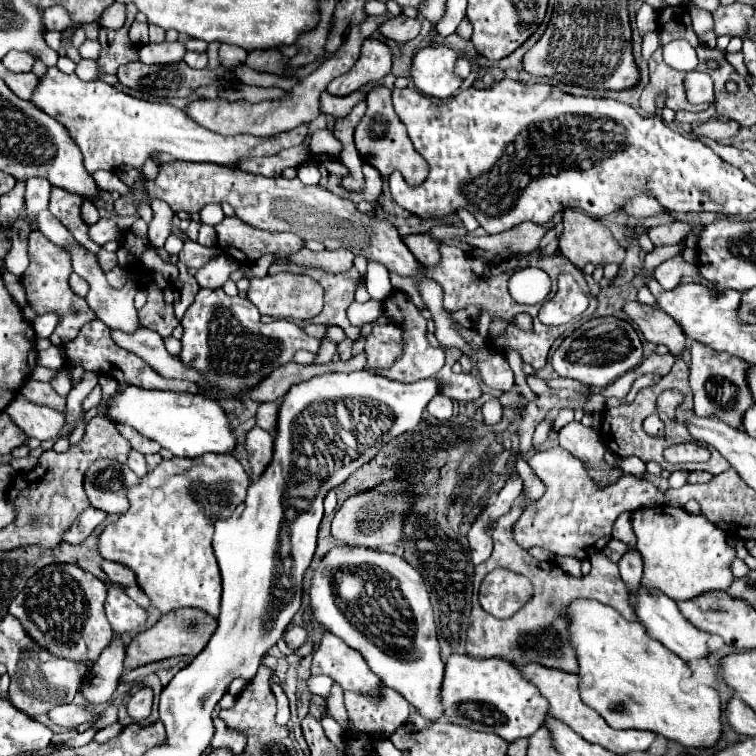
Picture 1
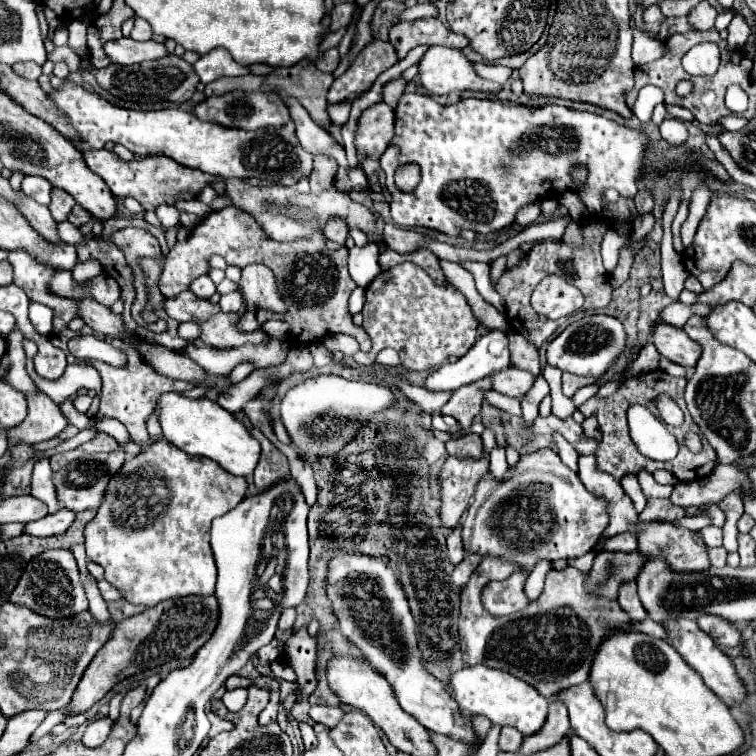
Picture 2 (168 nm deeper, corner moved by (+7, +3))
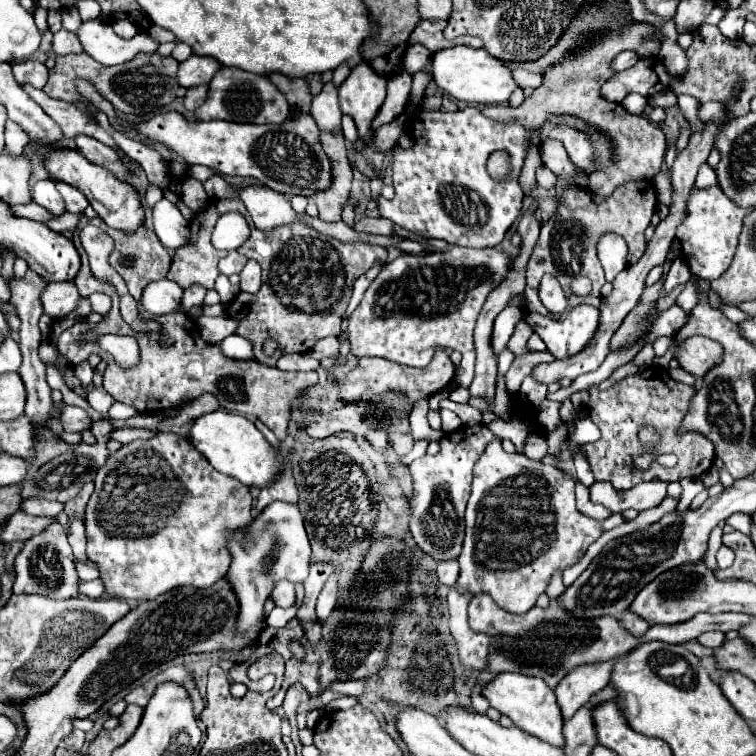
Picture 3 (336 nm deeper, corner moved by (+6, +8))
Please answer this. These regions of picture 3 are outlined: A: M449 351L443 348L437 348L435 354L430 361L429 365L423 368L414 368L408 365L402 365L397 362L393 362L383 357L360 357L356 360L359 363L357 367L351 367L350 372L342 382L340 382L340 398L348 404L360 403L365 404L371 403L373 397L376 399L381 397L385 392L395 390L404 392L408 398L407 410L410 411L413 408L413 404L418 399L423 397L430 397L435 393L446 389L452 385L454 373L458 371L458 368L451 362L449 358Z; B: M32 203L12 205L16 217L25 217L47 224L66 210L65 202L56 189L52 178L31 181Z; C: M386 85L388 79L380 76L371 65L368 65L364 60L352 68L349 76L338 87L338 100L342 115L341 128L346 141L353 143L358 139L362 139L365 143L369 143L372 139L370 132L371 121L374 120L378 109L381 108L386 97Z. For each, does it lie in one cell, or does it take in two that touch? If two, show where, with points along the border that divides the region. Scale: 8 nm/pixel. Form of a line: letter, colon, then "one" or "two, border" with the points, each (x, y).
A: one
B: two, border (32, 202), (42, 205), (56, 215)
C: two, border (344, 114), (348, 115), (354, 122), (359, 138)

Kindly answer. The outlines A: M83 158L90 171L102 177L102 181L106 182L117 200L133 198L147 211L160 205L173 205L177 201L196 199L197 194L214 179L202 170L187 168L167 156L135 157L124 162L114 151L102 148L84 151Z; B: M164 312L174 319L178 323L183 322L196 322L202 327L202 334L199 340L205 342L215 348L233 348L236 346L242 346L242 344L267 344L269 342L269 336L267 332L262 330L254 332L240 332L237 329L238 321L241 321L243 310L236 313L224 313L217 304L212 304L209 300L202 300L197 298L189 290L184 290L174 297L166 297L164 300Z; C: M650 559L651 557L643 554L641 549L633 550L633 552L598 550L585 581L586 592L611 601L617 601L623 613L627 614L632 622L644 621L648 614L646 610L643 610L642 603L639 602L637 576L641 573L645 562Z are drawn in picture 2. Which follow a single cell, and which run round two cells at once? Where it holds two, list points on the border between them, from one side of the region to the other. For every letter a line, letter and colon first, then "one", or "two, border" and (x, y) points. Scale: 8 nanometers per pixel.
A: one
B: one
C: two, border (636, 581), (631, 580), (623, 583), (618, 589), (617, 600)

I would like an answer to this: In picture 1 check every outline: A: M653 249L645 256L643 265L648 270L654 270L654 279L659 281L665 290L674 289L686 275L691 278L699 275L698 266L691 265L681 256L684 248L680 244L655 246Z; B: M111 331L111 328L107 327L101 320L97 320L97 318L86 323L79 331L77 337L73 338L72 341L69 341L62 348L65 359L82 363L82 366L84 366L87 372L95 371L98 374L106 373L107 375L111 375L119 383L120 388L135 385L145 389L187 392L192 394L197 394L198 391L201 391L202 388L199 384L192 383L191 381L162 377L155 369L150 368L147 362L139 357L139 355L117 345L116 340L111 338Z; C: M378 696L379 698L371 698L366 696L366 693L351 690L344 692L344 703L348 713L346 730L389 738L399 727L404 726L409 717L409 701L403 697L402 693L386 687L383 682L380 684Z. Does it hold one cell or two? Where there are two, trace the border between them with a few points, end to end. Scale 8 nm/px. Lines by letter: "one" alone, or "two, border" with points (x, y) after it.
A: two, border (680, 254), (675, 254), (663, 260), (654, 270)
B: one
C: one

